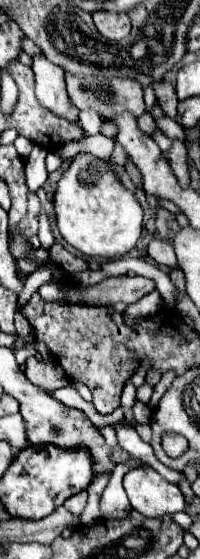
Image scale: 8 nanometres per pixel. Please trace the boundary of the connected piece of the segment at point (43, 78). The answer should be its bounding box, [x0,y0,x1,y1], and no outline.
[31,54,79,122]

